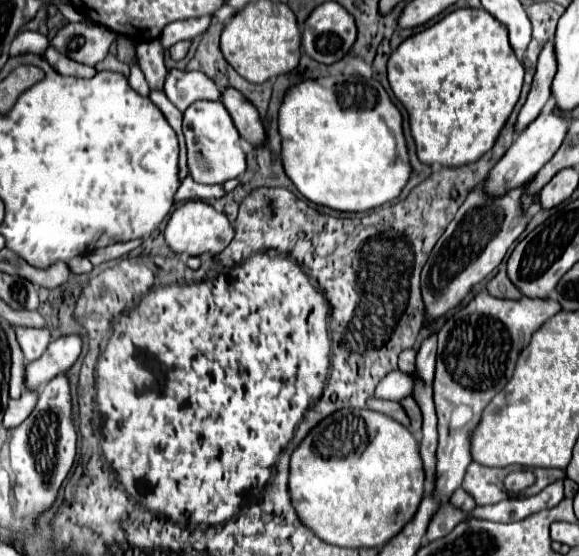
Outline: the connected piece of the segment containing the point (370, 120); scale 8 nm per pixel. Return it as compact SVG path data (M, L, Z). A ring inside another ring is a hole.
M327 75L291 87L279 109L283 167L303 197L335 211L369 211L397 199L411 177L403 115L375 79Z

